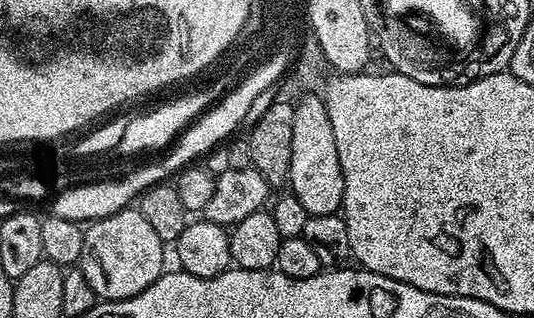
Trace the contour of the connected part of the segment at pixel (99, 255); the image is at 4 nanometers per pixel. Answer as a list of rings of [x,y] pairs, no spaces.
[[[120,210],[107,218],[91,221],[85,231],[80,268],[84,276],[88,276],[88,284],[92,284],[99,299],[115,302],[131,298],[144,292],[144,288],[151,286],[164,273],[164,244],[160,236],[156,236],[152,224],[144,220],[141,210]]]

